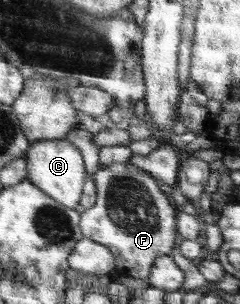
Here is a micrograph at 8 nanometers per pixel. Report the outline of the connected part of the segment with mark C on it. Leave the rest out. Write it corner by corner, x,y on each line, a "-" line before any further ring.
52,139
33,141
25,154
27,179
38,186
40,190
56,199
64,206
76,208
82,196
82,184
84,184
84,164
80,150
68,139

